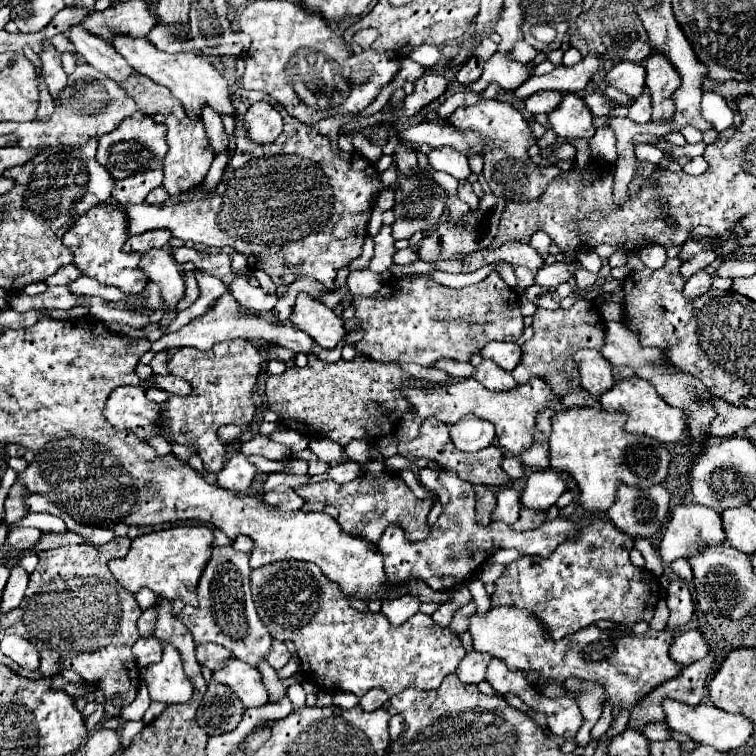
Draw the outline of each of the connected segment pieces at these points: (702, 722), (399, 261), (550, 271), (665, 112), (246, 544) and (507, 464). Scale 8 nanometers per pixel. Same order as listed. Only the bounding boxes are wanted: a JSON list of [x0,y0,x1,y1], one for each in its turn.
[[662,699,754,751],[392,249,418,265],[534,263,578,287],[644,51,682,119],[232,535,254,553],[502,455,524,479]]

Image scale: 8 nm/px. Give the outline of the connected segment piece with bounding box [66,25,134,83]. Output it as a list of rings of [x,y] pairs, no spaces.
[[[72,25],[66,31],[66,37],[74,43],[76,51],[98,71],[102,71],[104,75],[108,75],[110,79],[114,79],[116,83],[124,81],[134,69],[126,63],[126,59],[114,51],[114,47],[96,37],[90,35],[90,31],[86,31],[82,25]]]

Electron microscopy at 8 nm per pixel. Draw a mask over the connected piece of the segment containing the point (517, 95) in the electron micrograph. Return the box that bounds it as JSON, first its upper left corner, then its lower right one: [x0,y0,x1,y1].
[514,55,610,101]

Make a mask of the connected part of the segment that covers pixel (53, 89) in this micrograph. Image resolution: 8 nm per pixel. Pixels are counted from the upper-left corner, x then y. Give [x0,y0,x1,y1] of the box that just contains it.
[38,41,66,99]

